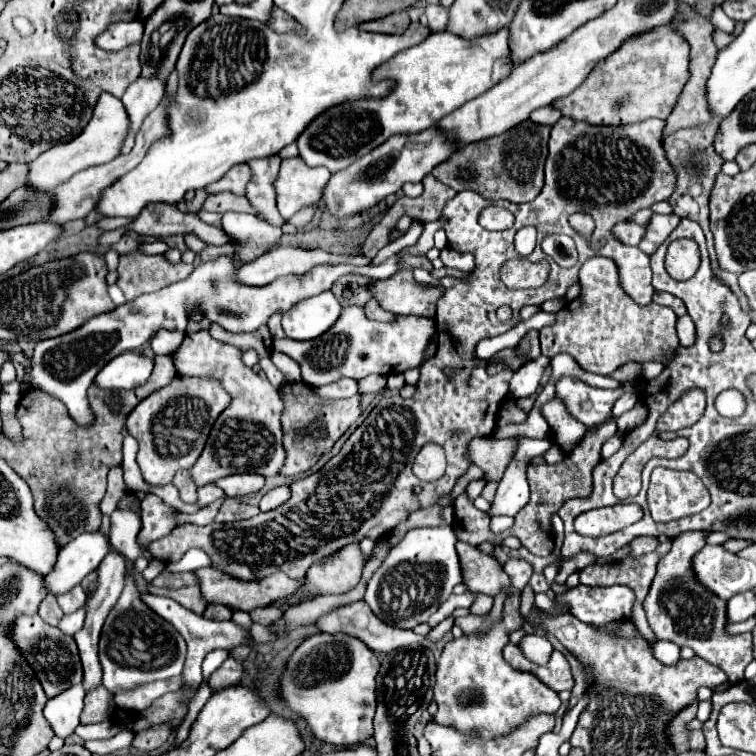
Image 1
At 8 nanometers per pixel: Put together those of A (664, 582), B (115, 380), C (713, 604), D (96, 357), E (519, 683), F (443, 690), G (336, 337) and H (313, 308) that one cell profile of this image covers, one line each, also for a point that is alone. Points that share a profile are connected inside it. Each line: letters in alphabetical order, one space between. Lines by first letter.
A C
B
D
E F
G
H

